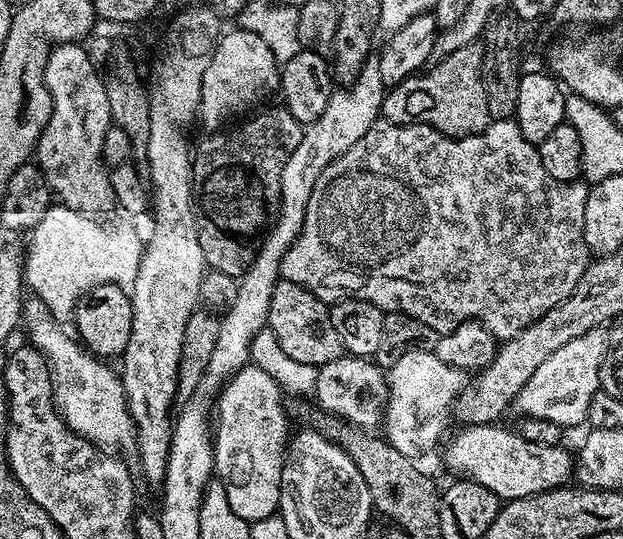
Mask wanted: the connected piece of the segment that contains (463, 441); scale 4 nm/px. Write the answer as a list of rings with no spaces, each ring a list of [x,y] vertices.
[[[465,425],[449,443],[445,463],[458,476],[474,479],[479,485],[491,489],[498,499],[508,501],[554,491],[574,478],[575,455],[565,445],[535,445],[516,430],[508,431],[502,425]]]

